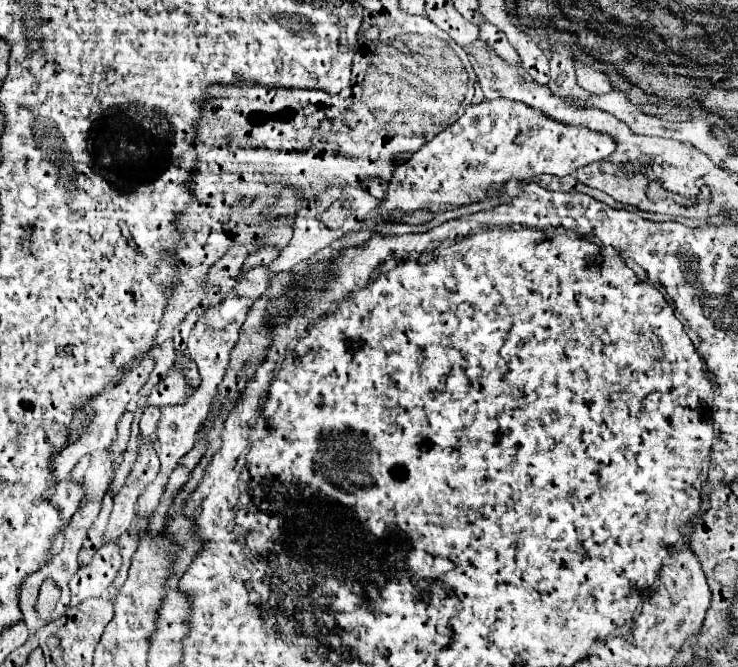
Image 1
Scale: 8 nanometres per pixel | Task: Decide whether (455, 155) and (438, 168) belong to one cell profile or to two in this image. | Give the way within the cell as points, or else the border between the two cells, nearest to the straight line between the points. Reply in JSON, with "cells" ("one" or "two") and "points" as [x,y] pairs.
{"cells":"one","points":[[448,162]]}

